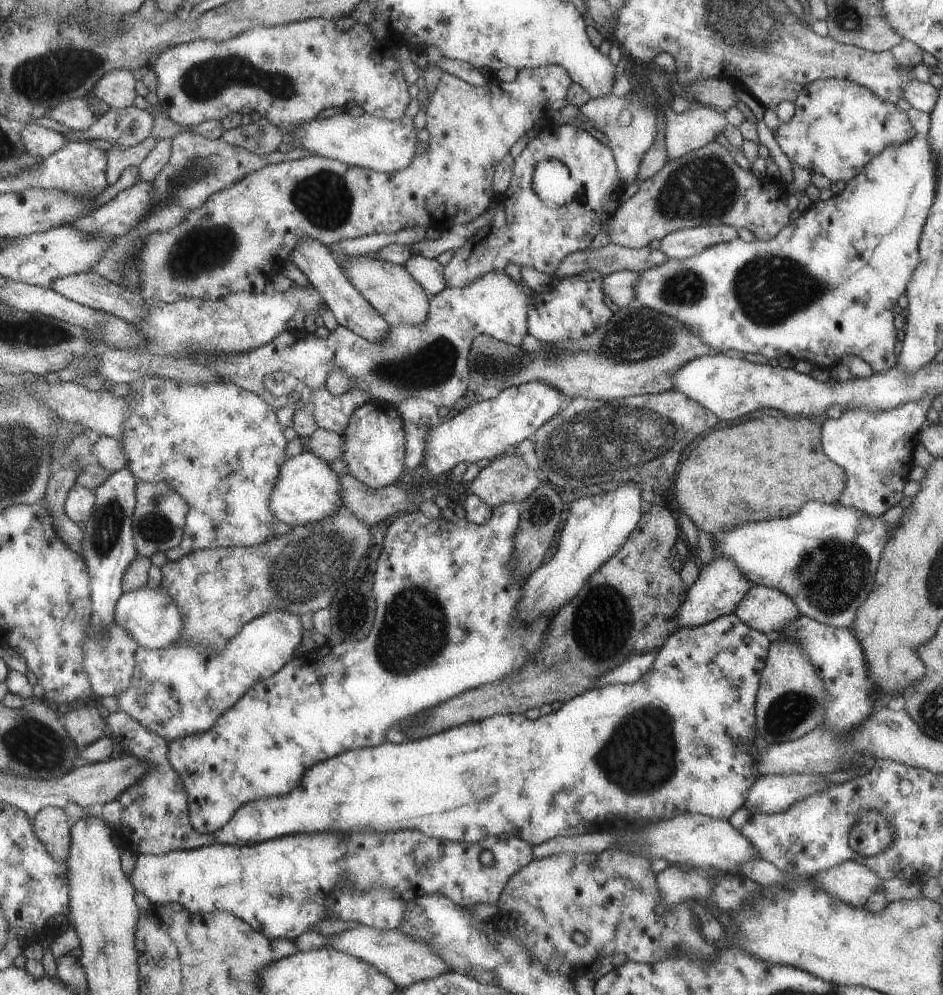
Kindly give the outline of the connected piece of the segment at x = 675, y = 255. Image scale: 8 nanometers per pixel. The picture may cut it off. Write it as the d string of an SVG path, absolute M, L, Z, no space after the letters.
M707 225L675 230L659 240L659 251L671 259L690 258L707 246L738 238L737 229L728 225Z

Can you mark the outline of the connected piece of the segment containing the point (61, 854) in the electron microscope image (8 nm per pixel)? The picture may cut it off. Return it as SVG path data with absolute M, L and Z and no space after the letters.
M47 806L33 820L37 837L47 846L53 858L68 861L72 850L72 827L63 808Z

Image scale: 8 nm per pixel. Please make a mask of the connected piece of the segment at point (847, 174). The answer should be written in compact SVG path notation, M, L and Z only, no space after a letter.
M825 78L811 82L797 94L793 105L795 108L793 116L788 122L779 121L777 129L773 131L773 138L791 163L808 170L809 173L821 174L831 183L837 180L847 183L860 174L864 167L888 146L909 142L911 138L917 136L905 112L897 110L895 105L889 102L881 102L867 88L847 80Z

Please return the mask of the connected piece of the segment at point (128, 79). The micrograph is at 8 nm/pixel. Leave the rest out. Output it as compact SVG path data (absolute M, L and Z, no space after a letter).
M127 69L109 71L94 87L94 94L110 107L124 109L132 107L137 98L137 78Z

